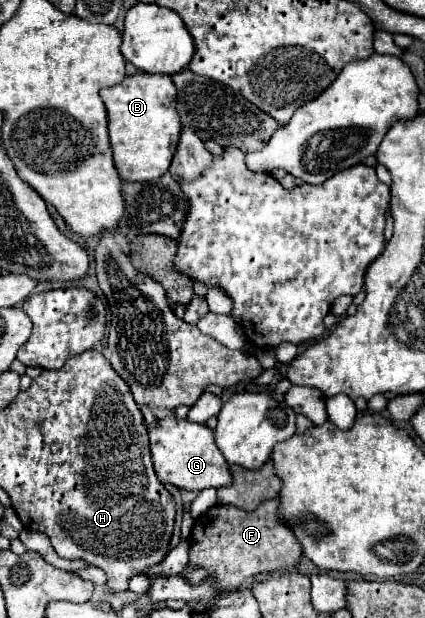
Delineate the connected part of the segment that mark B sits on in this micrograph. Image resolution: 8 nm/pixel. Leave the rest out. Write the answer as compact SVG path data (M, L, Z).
M144 72L126 76L118 86L100 90L100 98L108 112L108 136L114 166L122 180L156 180L168 172L182 130L174 94L176 86L170 76Z

